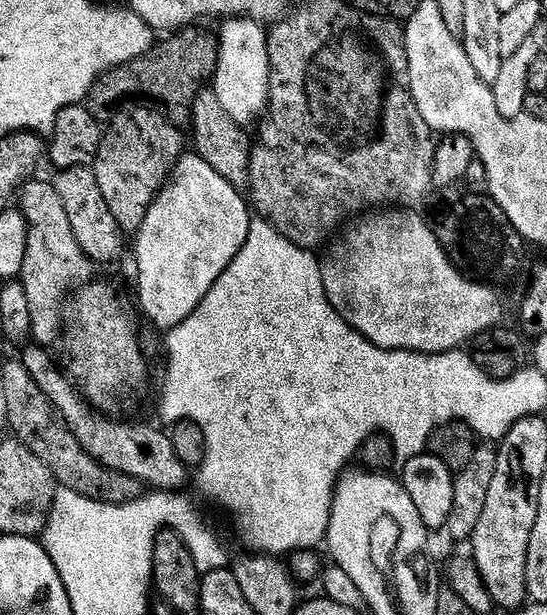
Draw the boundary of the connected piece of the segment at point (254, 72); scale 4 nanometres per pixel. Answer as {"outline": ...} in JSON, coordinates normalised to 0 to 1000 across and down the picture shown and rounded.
{"outline":[[[419,28],[400,49],[400,99],[386,145],[400,158],[400,171],[422,184],[437,202],[468,202],[492,171],[492,59],[468,31]]]}

